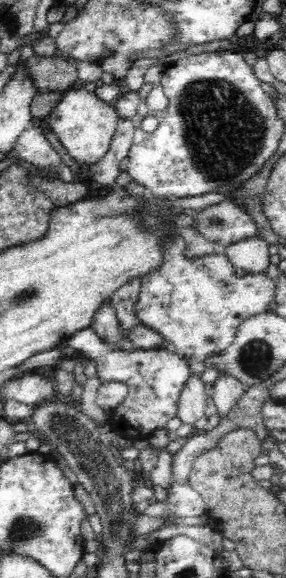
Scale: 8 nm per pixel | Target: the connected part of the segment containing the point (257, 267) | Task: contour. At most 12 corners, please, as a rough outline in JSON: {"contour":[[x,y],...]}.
{"contour":[[260,237],[230,243],[239,273],[265,273],[270,244]]}

